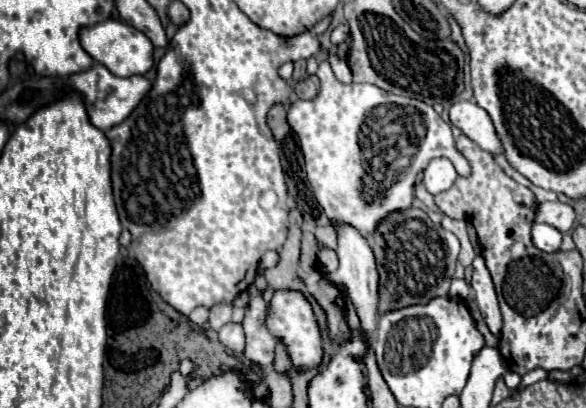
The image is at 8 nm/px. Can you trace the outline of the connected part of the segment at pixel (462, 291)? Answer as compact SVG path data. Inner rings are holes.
M454 278L451 282L450 290L448 295L450 297L461 297L465 300L468 298L468 295L472 294L471 286L466 282L465 279Z

